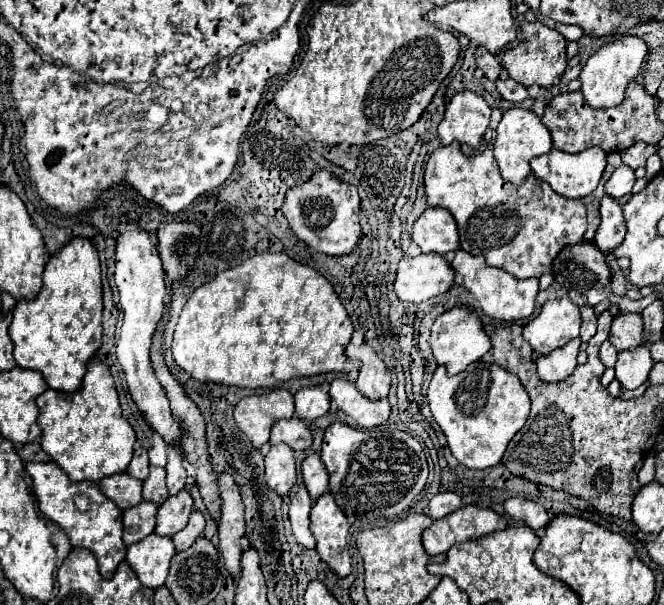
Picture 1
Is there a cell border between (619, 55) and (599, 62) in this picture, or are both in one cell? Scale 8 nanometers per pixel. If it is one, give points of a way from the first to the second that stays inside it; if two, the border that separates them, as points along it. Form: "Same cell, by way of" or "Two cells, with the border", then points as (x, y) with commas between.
Same cell, by way of (609, 57)

